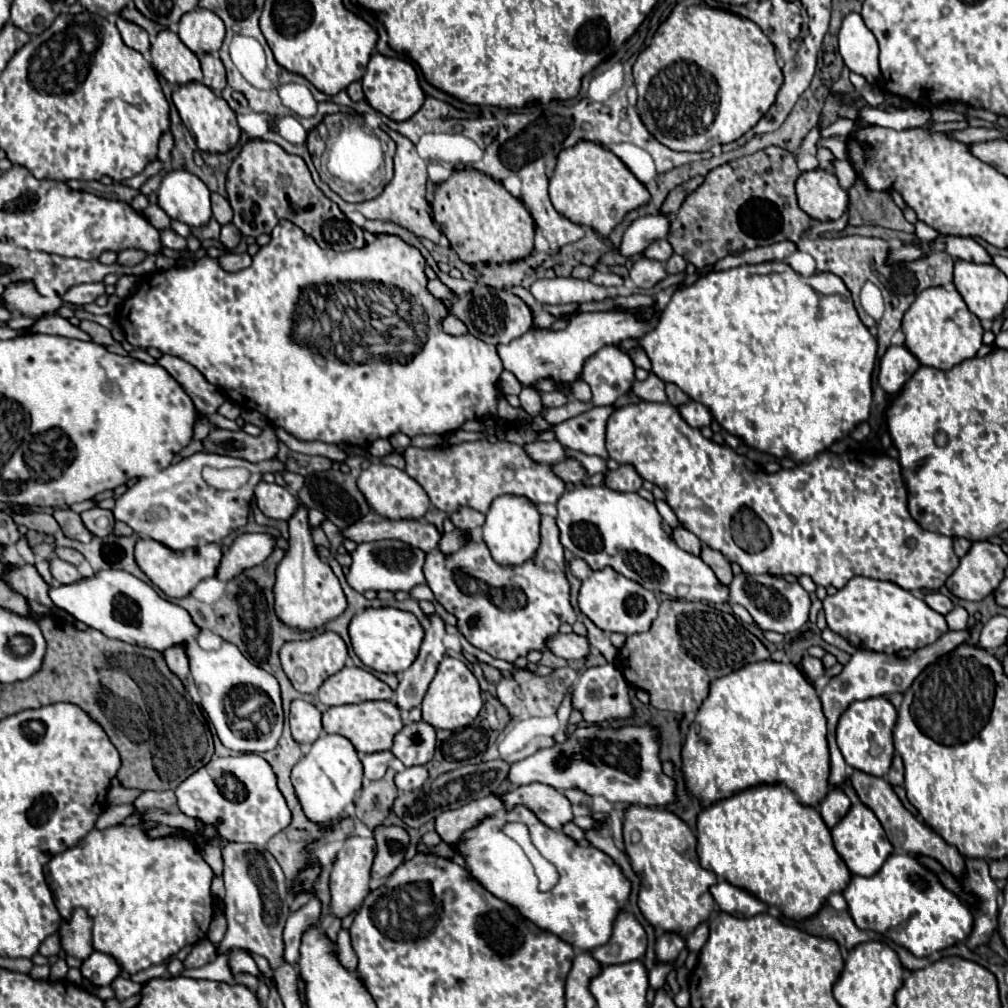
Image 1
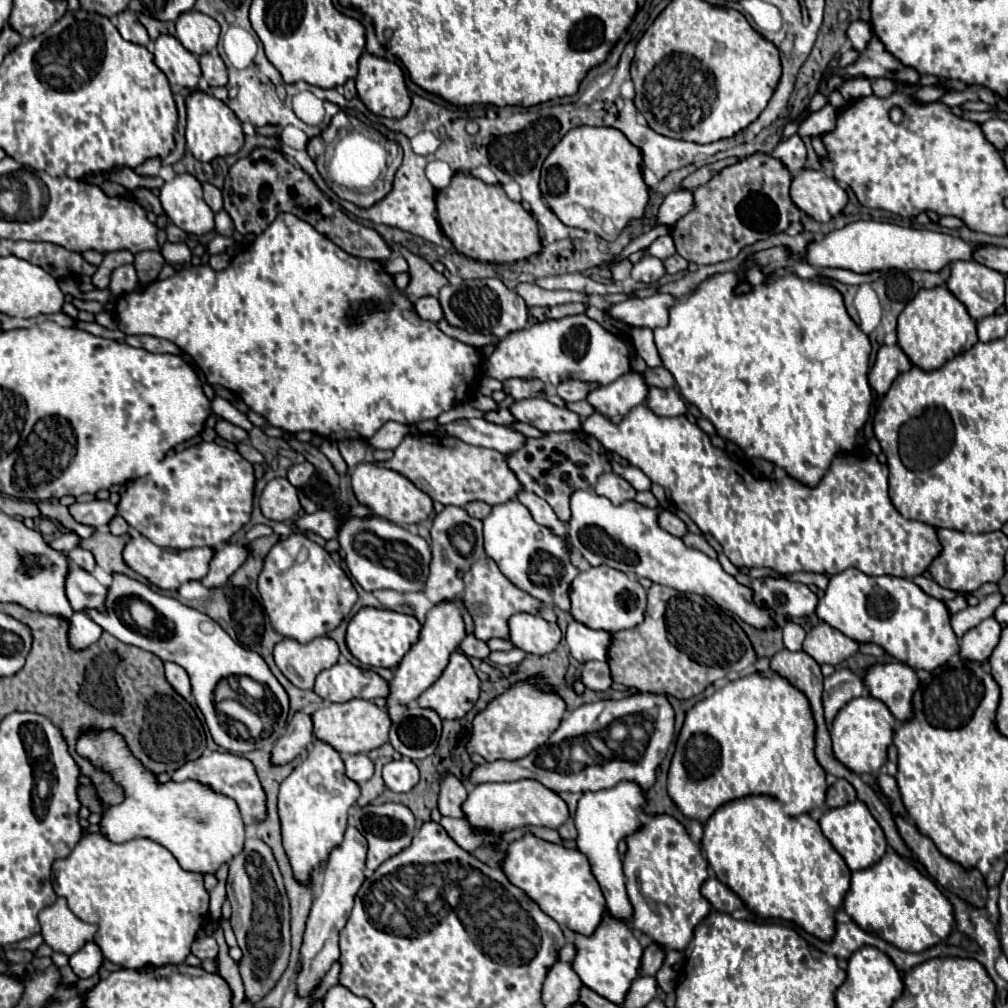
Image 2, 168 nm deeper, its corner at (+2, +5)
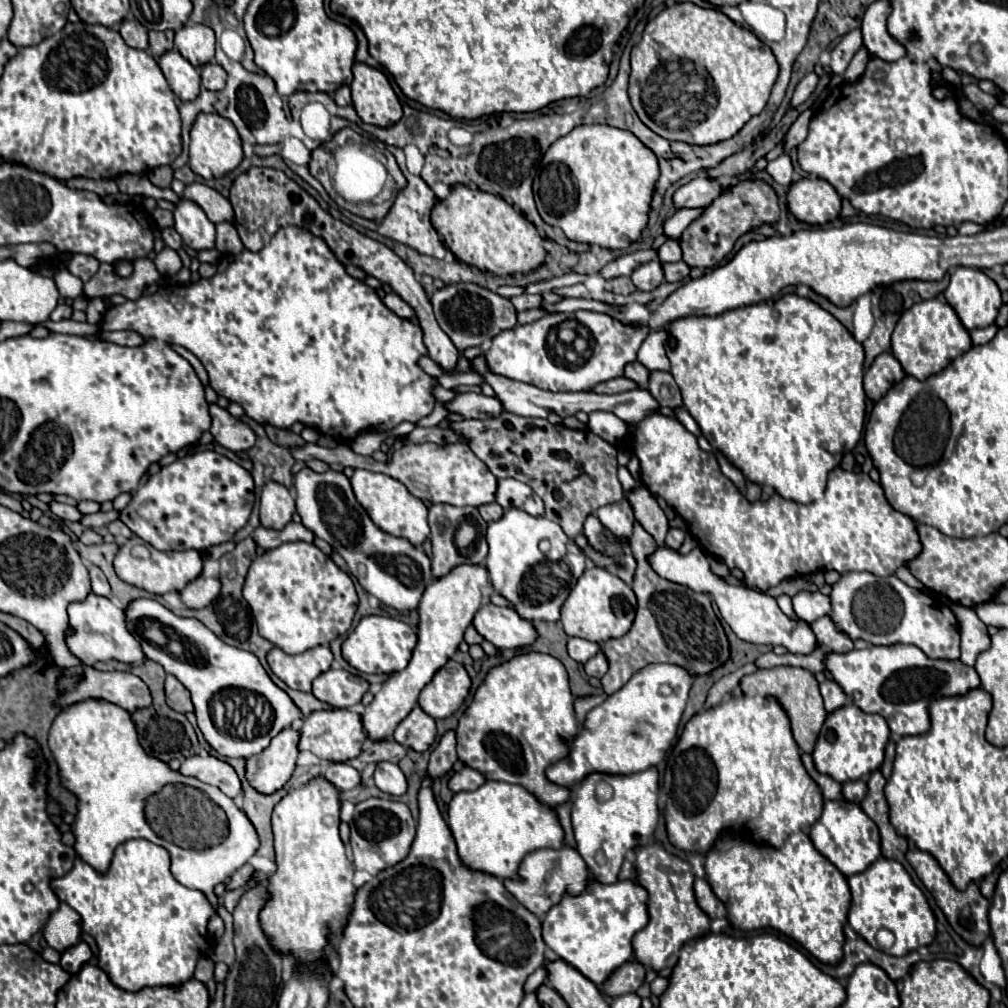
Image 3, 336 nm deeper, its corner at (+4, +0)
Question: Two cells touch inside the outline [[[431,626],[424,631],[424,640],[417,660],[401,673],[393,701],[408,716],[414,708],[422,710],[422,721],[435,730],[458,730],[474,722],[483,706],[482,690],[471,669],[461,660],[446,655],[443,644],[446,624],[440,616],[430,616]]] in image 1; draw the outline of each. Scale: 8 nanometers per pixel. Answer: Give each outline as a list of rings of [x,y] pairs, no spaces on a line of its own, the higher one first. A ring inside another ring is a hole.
[[[430,616],[431,626],[424,631],[424,640],[417,655],[417,660],[401,673],[397,690],[393,692],[393,701],[401,709],[403,716],[408,716],[414,708],[420,708],[422,700],[433,681],[439,663],[446,655],[443,644],[446,624],[440,616]]]
[[[445,655],[422,700],[422,721],[433,725],[435,730],[458,730],[474,722],[483,706],[483,699],[479,682],[473,674],[464,662]]]

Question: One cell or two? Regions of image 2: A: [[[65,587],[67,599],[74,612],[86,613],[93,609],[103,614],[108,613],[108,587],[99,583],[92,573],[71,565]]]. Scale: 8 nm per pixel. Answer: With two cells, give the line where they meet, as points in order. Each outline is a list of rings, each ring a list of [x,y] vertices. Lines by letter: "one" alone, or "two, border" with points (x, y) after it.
A: one

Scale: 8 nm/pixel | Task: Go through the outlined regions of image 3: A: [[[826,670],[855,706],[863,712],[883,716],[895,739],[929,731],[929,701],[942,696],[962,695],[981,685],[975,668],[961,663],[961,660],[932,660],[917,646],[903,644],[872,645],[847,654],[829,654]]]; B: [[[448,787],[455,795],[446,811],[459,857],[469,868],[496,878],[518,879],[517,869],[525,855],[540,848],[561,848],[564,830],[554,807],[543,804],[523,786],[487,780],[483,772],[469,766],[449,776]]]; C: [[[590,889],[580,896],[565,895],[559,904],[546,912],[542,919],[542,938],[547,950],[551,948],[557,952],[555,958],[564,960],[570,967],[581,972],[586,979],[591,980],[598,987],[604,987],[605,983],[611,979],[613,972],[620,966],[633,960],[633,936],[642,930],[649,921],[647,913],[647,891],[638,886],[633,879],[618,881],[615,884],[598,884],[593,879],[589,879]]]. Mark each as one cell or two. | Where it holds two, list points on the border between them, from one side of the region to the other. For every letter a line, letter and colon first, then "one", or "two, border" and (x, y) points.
A: one
B: two, border (487, 781), (475, 789), (457, 791), (455, 793)
C: one

